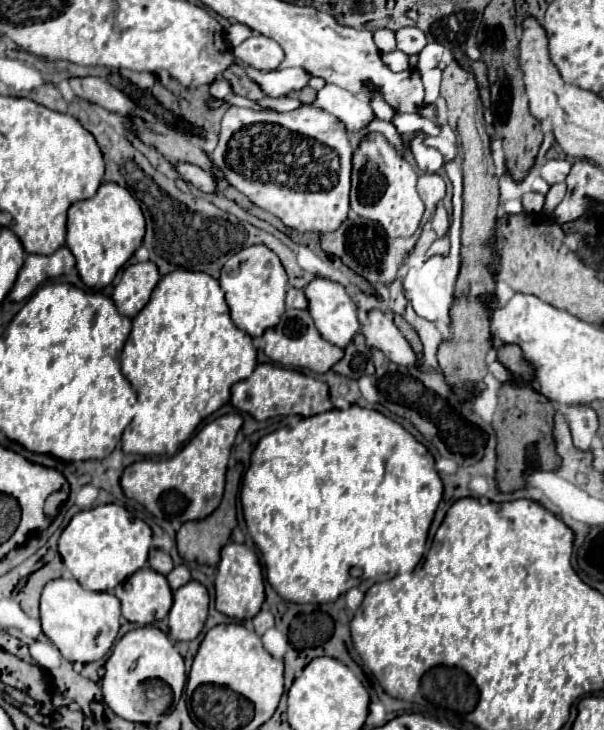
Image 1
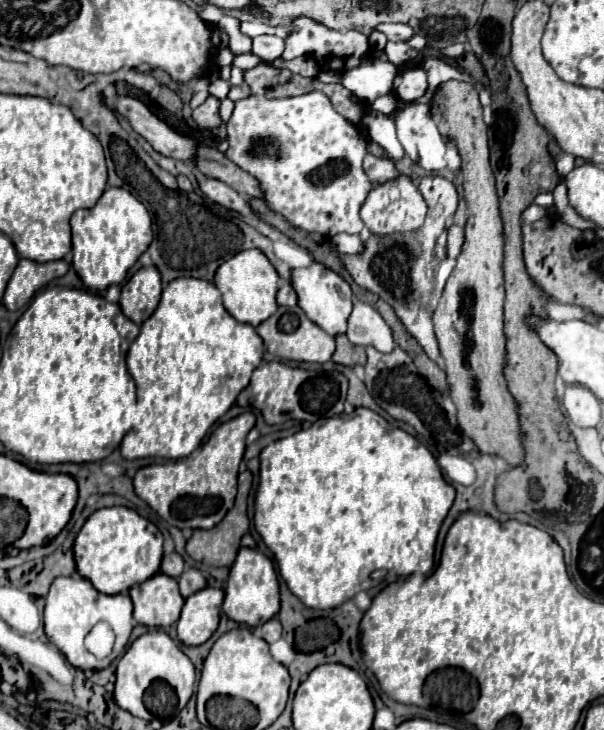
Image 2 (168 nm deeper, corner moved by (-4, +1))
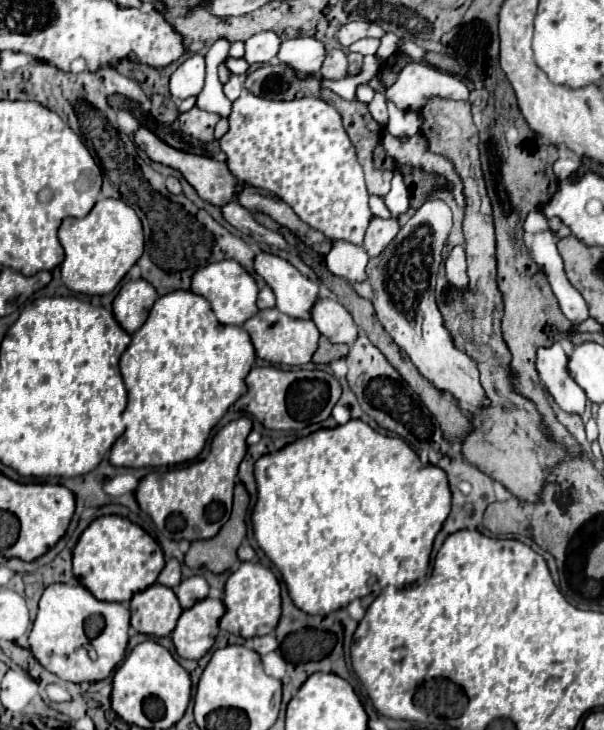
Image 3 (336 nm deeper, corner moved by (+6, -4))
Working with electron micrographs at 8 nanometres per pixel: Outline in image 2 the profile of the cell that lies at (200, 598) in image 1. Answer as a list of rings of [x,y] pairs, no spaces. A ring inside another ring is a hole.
[[[202,588],[198,592],[194,592],[192,596],[186,598],[184,602],[184,608],[180,612],[180,620],[176,622],[176,628],[178,628],[178,638],[182,644],[186,646],[198,646],[202,642],[206,642],[214,630],[218,628],[218,612],[220,612],[220,604],[222,604],[222,598],[224,598],[224,592],[218,590],[218,588]]]

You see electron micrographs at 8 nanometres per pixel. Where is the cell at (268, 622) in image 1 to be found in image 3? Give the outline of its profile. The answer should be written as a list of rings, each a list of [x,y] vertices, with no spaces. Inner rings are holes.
[[[272,635],[254,637],[252,641],[253,641],[253,649],[261,656],[276,650],[280,646],[278,641],[276,643],[276,639],[274,639]]]

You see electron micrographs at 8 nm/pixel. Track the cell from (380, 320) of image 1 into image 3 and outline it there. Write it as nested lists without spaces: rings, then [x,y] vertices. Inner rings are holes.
[[[318,299],[310,313],[310,319],[316,323],[318,331],[328,337],[332,343],[354,343],[358,337],[358,327],[352,321],[350,313],[334,299]]]

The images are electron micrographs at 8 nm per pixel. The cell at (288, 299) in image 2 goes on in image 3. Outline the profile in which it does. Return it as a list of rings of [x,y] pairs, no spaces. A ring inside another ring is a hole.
[[[262,287],[260,291],[258,291],[258,301],[256,301],[256,305],[258,305],[258,309],[270,309],[270,307],[274,307],[274,293],[272,293],[272,289],[270,287]]]

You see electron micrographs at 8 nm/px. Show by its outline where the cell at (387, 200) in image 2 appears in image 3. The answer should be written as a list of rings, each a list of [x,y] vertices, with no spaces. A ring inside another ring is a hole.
[[[374,217],[370,221],[370,227],[366,231],[366,239],[364,239],[364,247],[368,251],[370,257],[378,257],[378,253],[382,253],[382,249],[386,249],[386,245],[396,237],[400,225],[398,219],[380,219]]]

